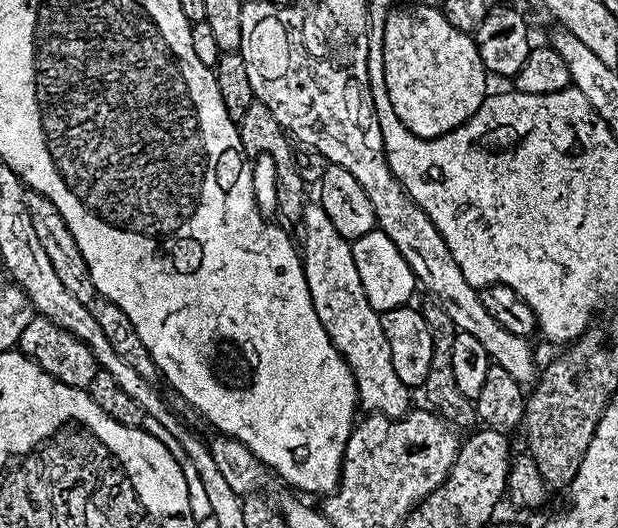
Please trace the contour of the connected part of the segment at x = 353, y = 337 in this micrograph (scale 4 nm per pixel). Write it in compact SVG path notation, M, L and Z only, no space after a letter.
M319 205L314 206L314 211L308 211L303 215L305 228L301 231L301 243L299 239L299 263L305 266L305 284L309 287L309 296L323 329L353 370L360 406L366 407L369 413L385 413L388 407L408 408L410 388L395 377L391 349L383 337L381 316L369 306L367 293L363 293L350 240L344 239L339 229L331 225L331 217L327 217Z

